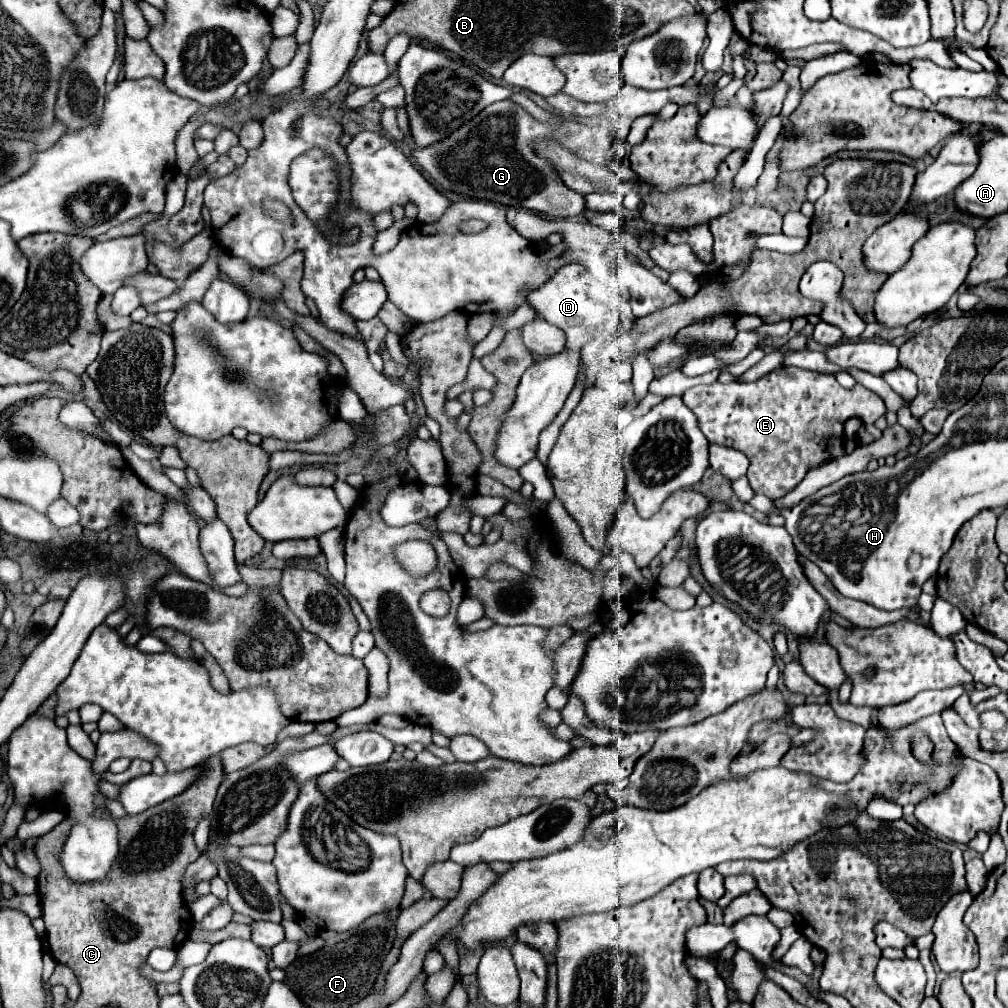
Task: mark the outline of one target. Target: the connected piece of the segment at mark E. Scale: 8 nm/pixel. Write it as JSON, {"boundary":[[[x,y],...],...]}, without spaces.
{"boundary":[[[778,367],[754,383],[696,385],[682,399],[696,413],[710,443],[748,453],[750,487],[774,499],[790,493],[812,465],[844,455],[842,435],[848,419],[860,417],[864,423],[874,423],[886,413],[884,401],[866,387],[844,389],[834,375],[800,367]]]}

